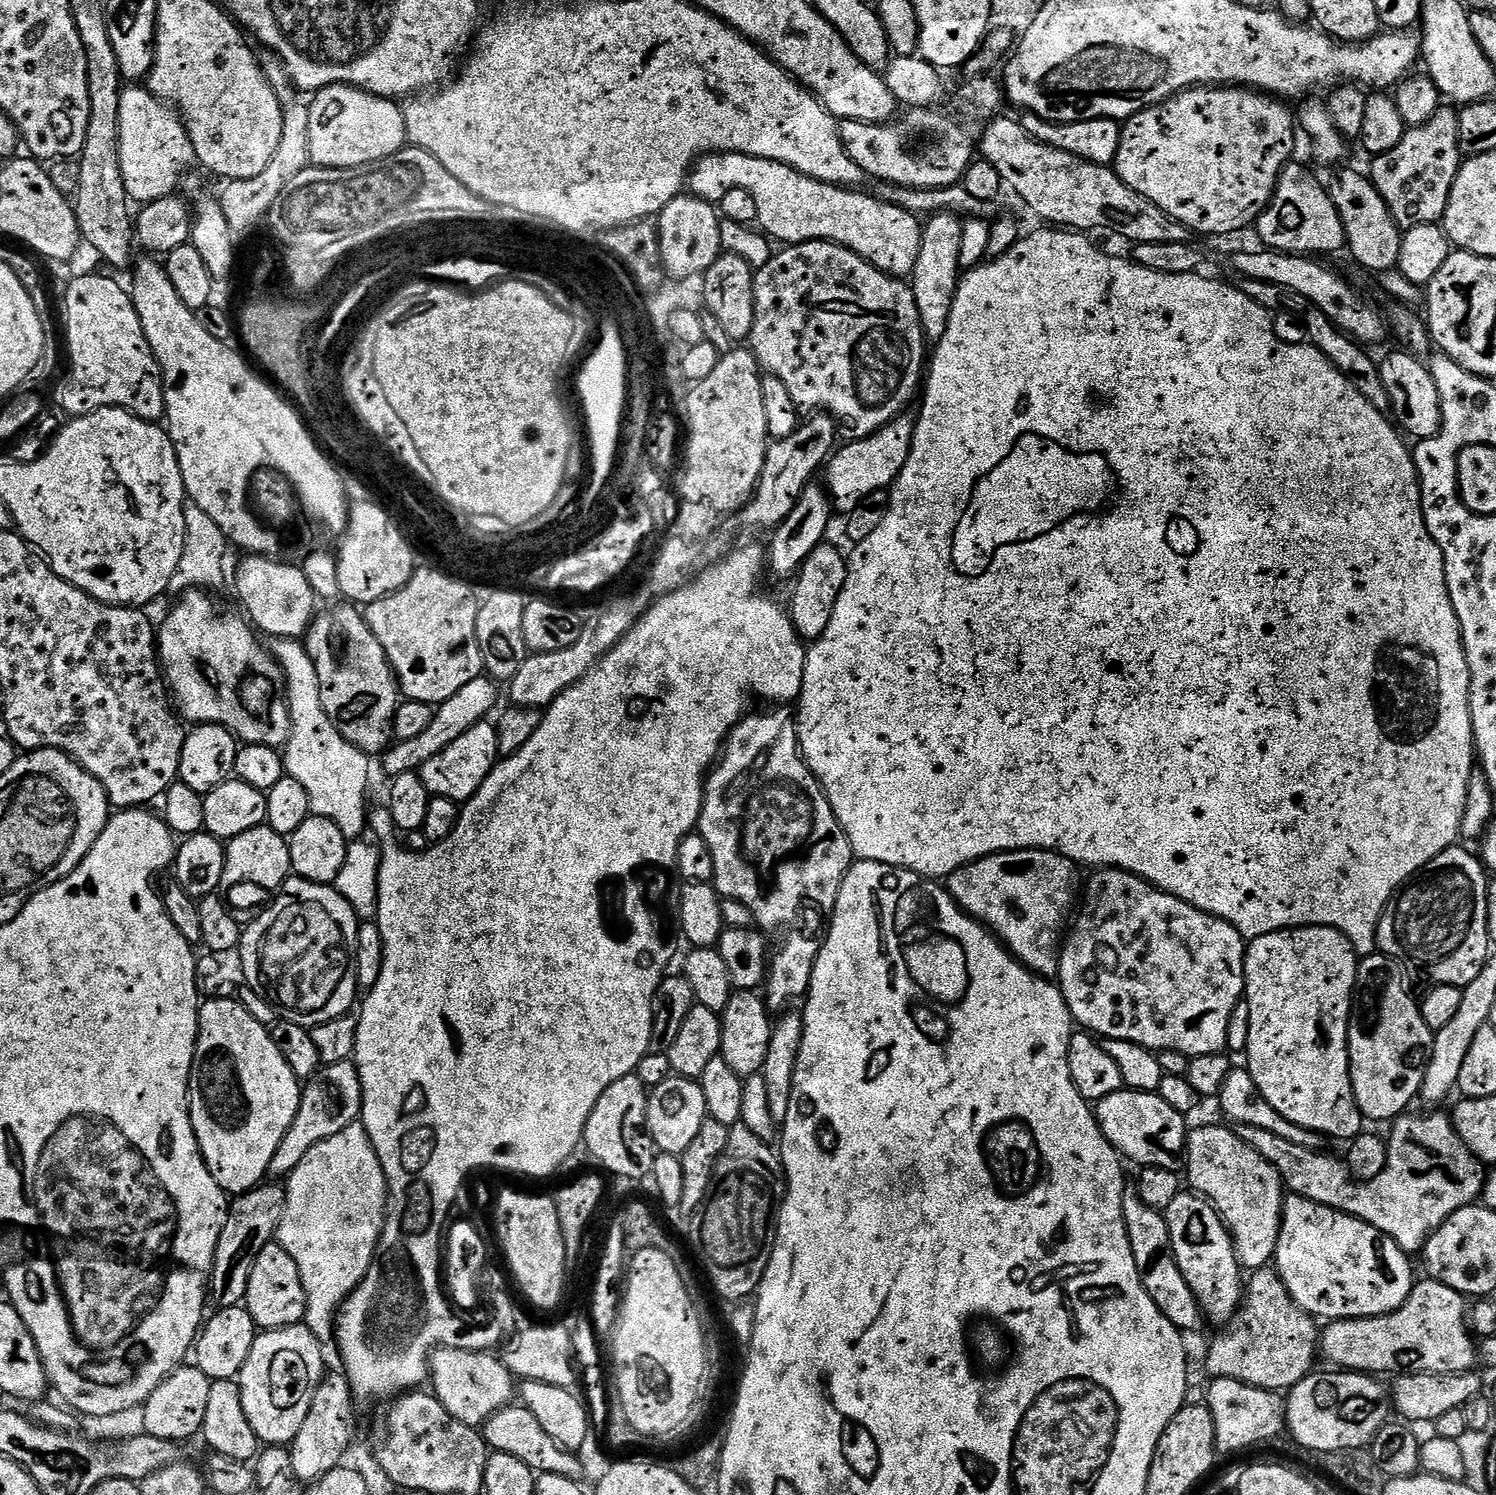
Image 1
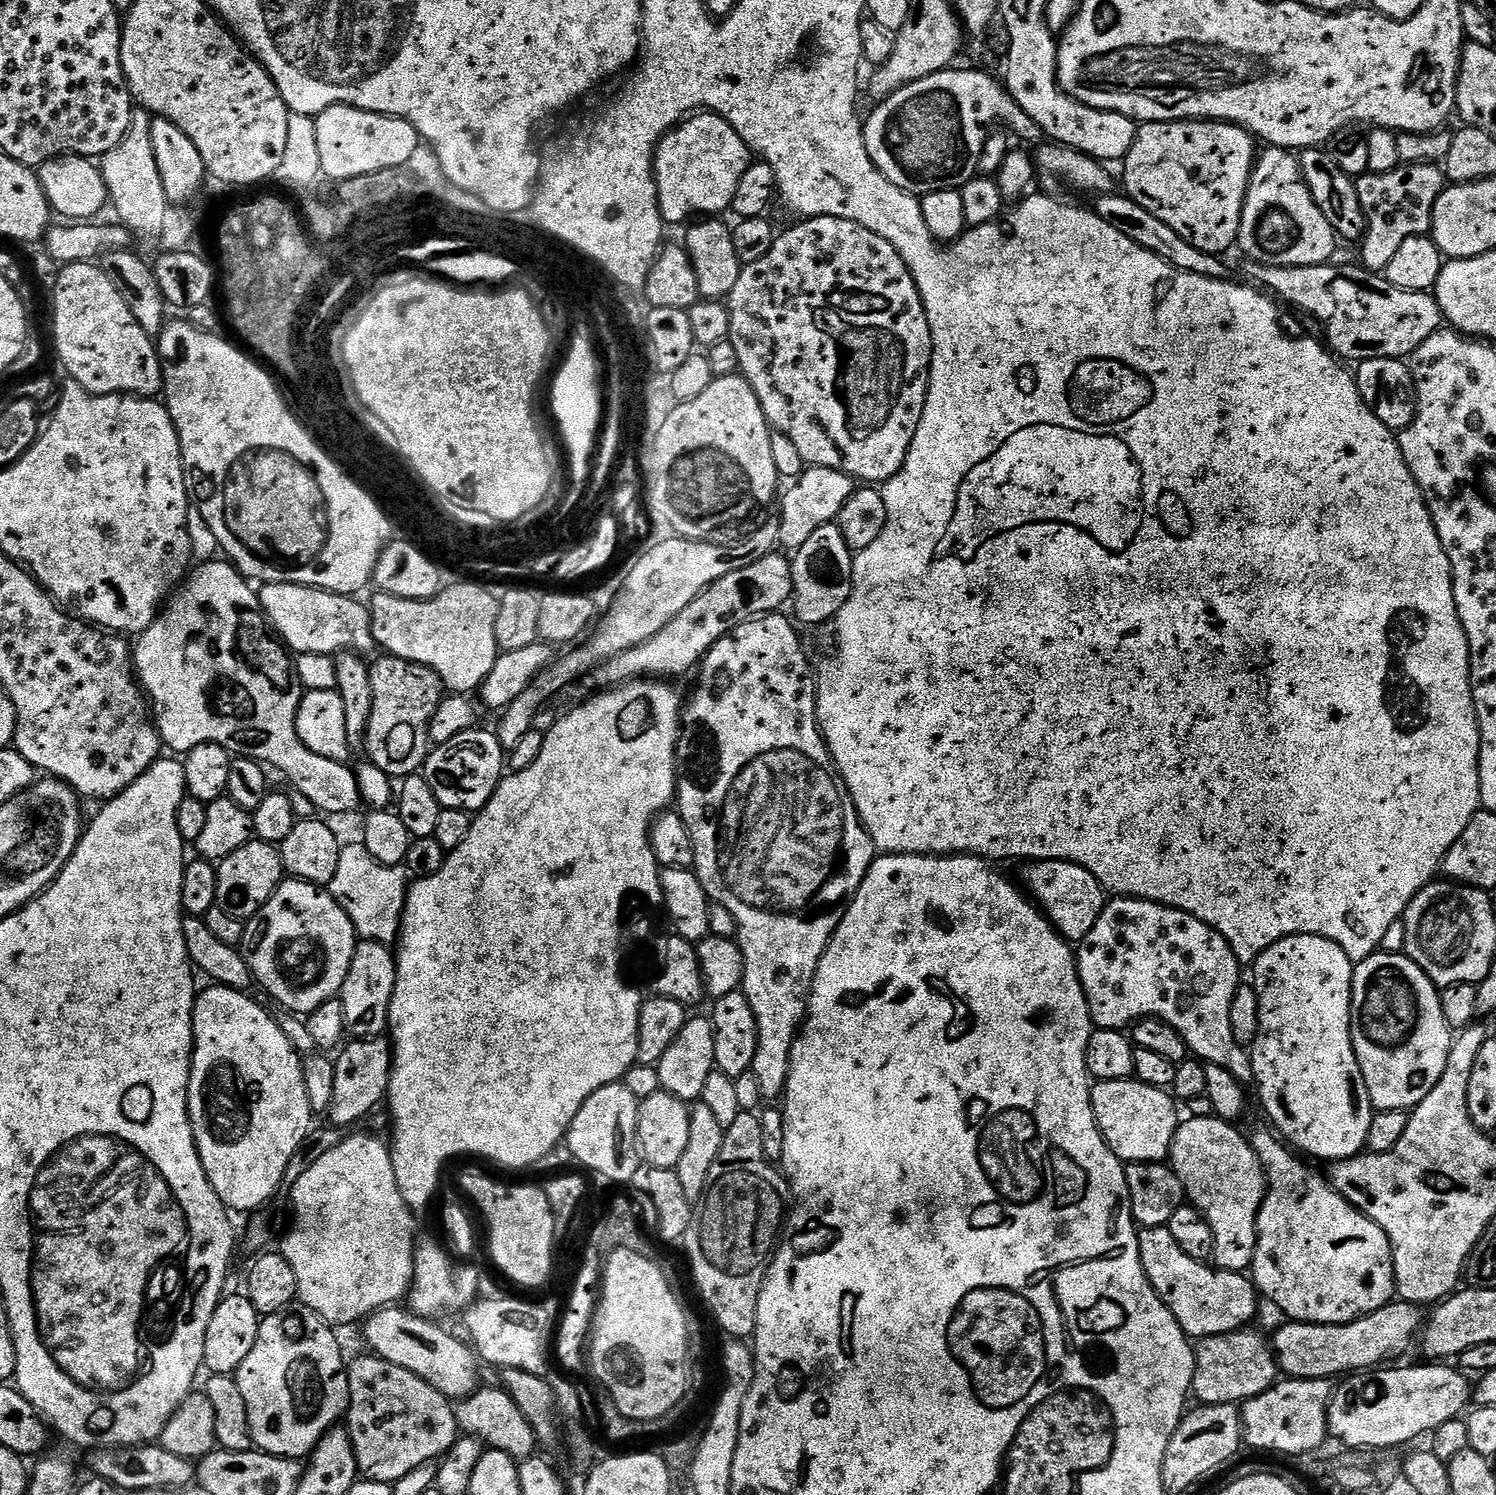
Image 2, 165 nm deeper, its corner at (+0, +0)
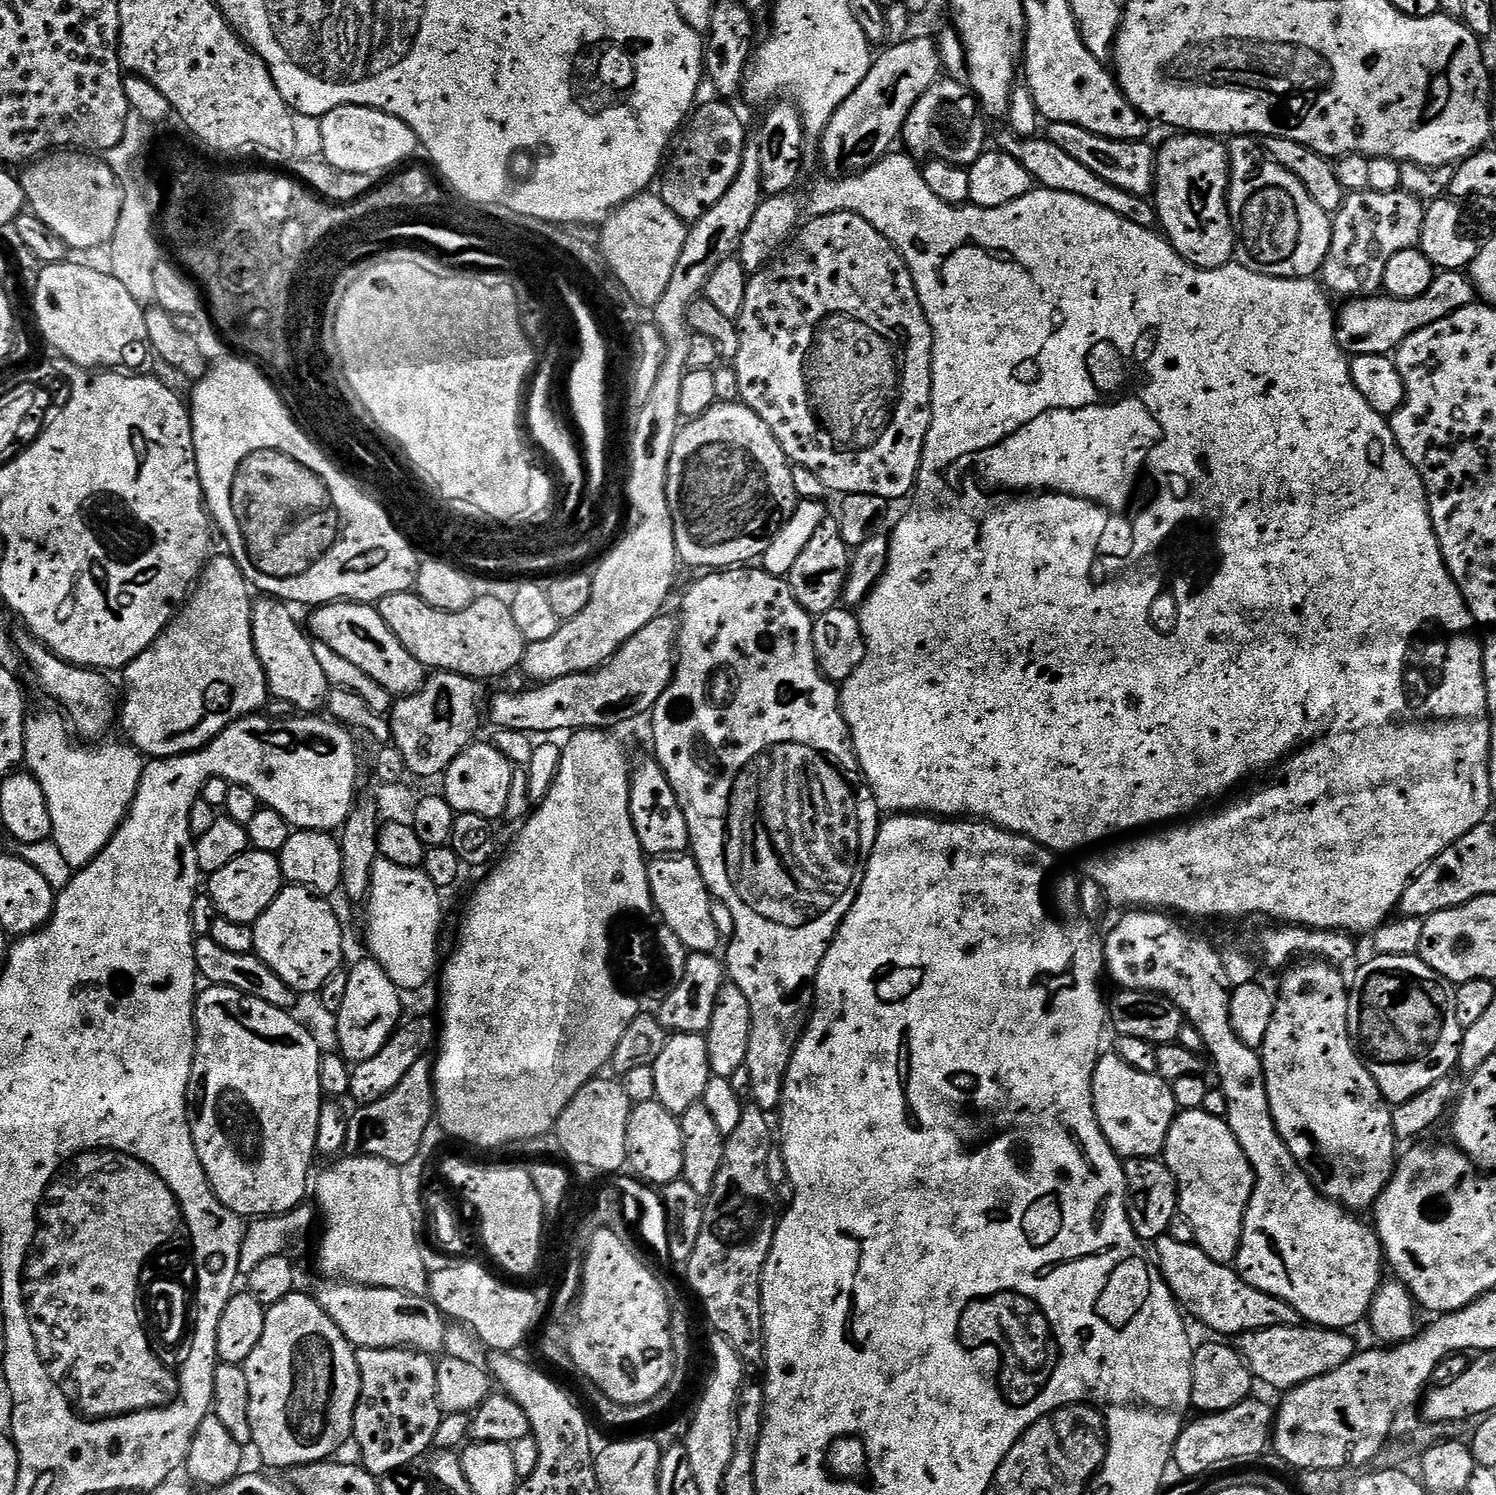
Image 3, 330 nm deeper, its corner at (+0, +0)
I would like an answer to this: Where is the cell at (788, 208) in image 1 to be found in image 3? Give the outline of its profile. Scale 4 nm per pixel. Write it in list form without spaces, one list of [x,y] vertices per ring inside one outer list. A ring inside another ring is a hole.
[[[720,98],[711,99],[704,105],[701,103],[680,129],[658,180],[660,200],[666,202],[677,218],[685,222],[702,218],[705,210],[714,206],[718,198],[730,190],[730,182],[734,182],[734,174],[738,174],[738,166],[742,166],[746,143],[744,124],[736,117],[731,103]]]

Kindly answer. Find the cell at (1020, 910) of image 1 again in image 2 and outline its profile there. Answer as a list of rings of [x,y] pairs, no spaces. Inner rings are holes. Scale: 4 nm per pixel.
[[[1037,860],[1025,868],[1028,869],[1024,872],[1023,887],[1034,897],[1053,928],[1069,942],[1084,940],[1094,930],[1094,922],[1098,922],[1106,903],[1106,893],[1098,878],[1090,870],[1065,860]]]

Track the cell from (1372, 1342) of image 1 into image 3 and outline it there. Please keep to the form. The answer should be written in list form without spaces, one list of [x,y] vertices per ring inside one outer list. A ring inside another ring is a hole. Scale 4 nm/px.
[[[1283,1324],[1257,1332],[1243,1332],[1241,1336],[1235,1337],[1234,1347],[1248,1363],[1248,1369],[1259,1383],[1261,1380],[1272,1388],[1291,1390],[1330,1370],[1338,1370],[1338,1366],[1355,1356],[1358,1345],[1348,1335],[1344,1330]]]

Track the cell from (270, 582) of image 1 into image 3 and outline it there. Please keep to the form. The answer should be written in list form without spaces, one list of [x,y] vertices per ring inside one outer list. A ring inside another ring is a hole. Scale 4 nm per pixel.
[[[355,602],[321,604],[313,612],[316,613],[312,616],[311,635],[319,643],[330,646],[330,650],[334,650],[334,654],[340,654],[342,658],[346,658],[346,662],[358,666],[358,670],[362,670],[362,674],[366,674],[374,682],[378,682],[378,686],[382,686],[393,697],[408,696],[420,689],[421,684],[426,679],[424,665],[418,662],[418,658],[414,658],[414,654],[410,654],[410,650],[406,650],[406,646],[402,646],[402,642],[398,642],[398,638],[386,626],[386,622],[372,604],[358,604]]]

